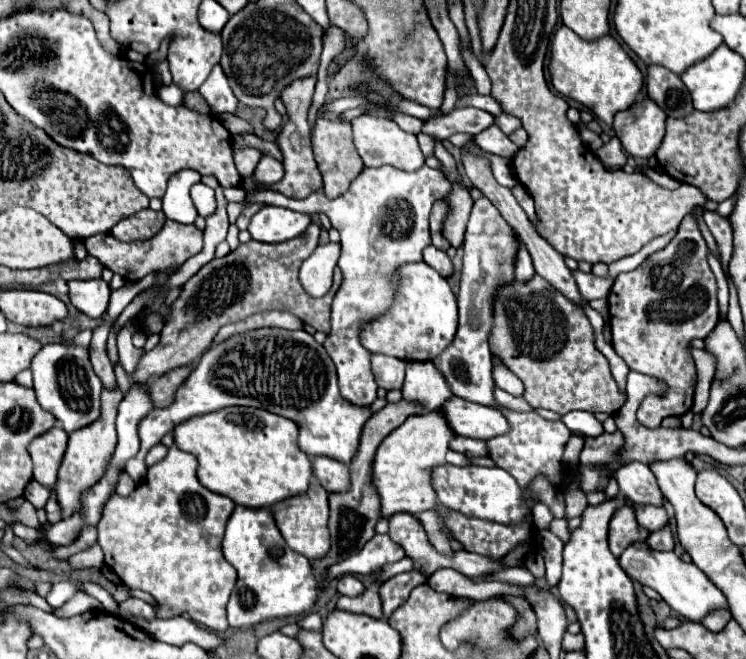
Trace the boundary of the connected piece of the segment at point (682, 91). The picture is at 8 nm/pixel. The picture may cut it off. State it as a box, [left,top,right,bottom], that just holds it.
[647,66,695,116]

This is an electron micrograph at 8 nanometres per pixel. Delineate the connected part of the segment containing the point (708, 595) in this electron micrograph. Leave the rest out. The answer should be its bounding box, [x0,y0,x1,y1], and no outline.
[619,542,727,622]

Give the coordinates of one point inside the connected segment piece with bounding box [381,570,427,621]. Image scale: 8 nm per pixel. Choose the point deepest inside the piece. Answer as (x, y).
(394, 592)

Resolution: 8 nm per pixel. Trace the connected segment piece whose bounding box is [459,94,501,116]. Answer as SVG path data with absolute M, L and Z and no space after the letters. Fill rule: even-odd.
M473 94L473 96L465 98L465 100L461 100L459 106L475 106L479 110L485 110L485 112L493 114L493 116L501 114L501 106L491 96L481 96L481 94Z

